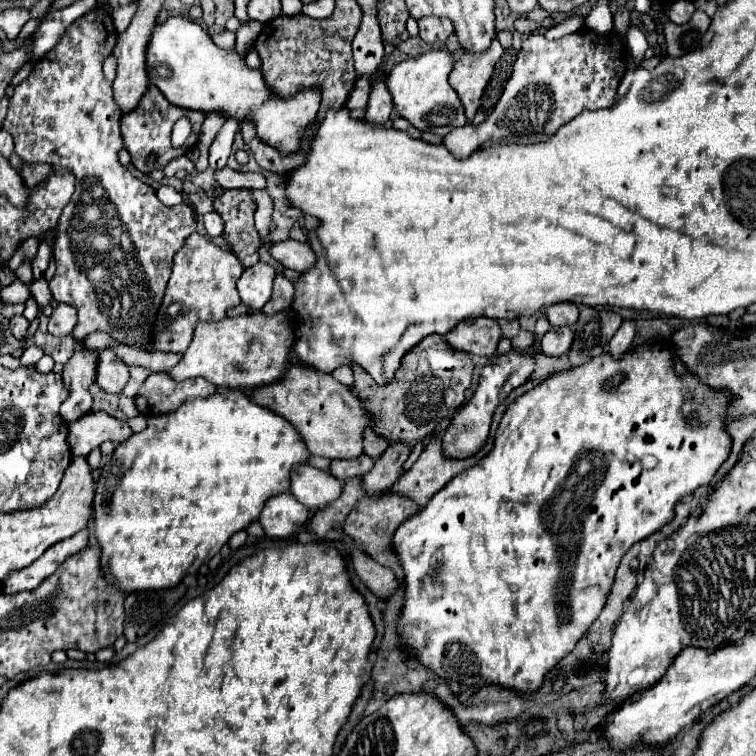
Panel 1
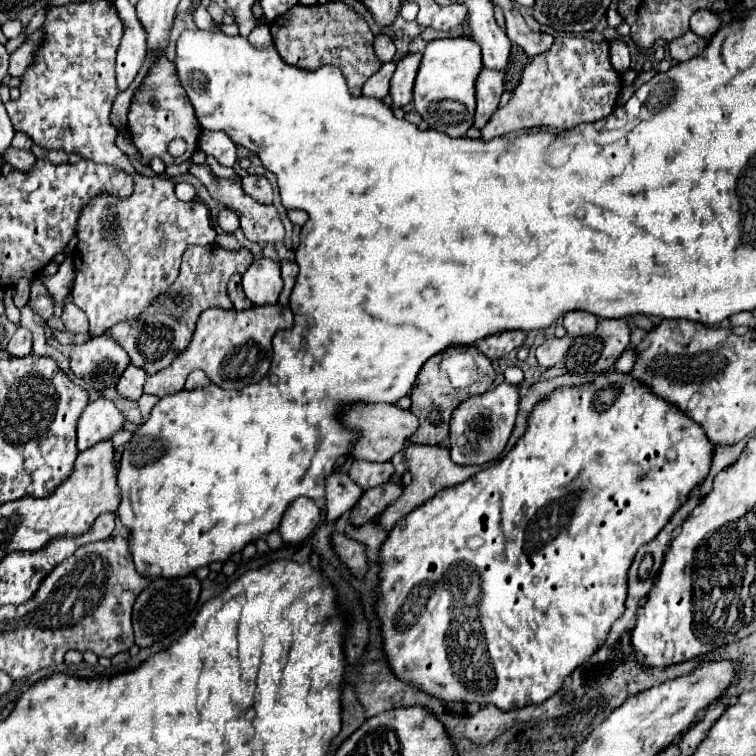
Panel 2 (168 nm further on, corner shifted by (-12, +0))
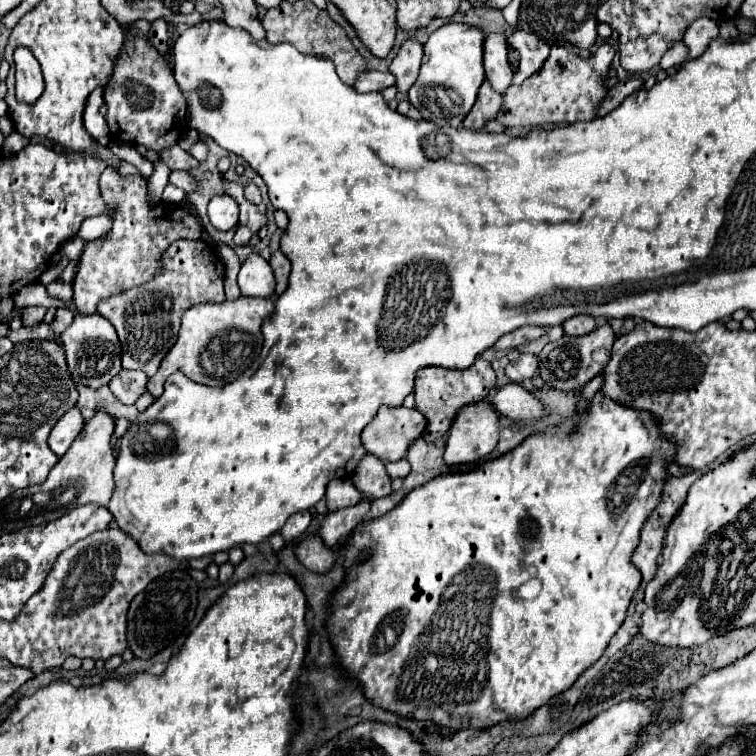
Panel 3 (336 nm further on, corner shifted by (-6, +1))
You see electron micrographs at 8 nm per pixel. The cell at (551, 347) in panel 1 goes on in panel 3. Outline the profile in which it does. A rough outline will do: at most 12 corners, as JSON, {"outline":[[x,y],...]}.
{"outline":[[520,354],[506,366],[512,382],[528,380],[538,370],[538,356]]}

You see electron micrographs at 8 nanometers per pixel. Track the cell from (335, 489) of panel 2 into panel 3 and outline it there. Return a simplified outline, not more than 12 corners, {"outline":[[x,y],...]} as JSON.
{"outline":[[334,478],[326,488],[326,514],[354,506],[362,494],[350,478]]}

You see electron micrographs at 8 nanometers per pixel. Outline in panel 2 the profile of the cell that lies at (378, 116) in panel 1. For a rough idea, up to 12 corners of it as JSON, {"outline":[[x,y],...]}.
{"outline":[[422,53],[398,61],[390,87],[392,107],[412,101]]}

